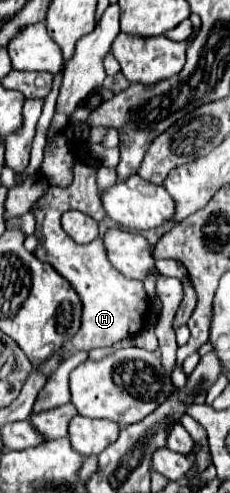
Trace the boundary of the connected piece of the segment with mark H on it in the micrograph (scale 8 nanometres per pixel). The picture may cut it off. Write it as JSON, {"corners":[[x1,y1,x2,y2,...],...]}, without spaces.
{"corners":[[75,155,75,167,73,167,73,183,67,189,49,185,47,193,31,205,31,213,37,221,35,237,39,241,35,249,35,257,43,263,53,265,57,273,61,273,73,285,73,289,79,293,83,301,81,329,75,335,75,339,69,339,63,345,71,355,81,349,89,351,93,347,107,347,125,337,133,337,141,329,149,299,143,291,141,281,123,277,109,263,103,243,93,241,87,245,79,245,65,233,65,229,61,227,61,215,69,209,79,209,97,221,101,221,106,216,97,193,97,167,83,163,77,155]]}

